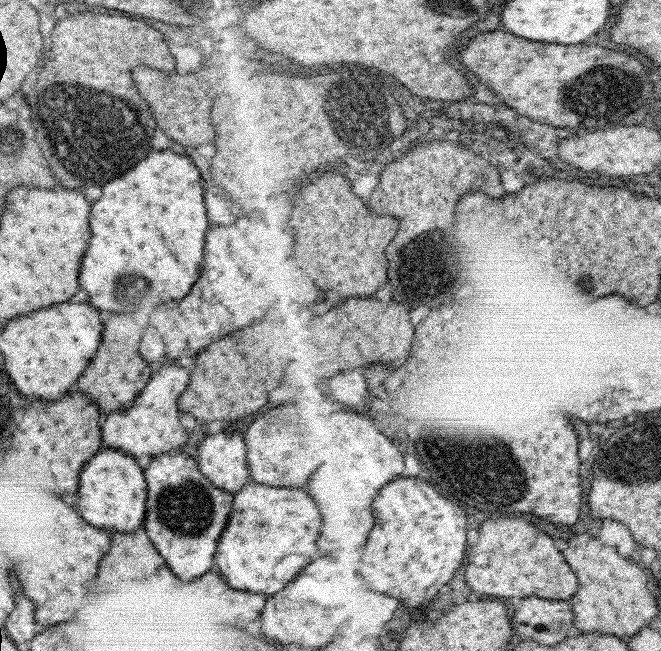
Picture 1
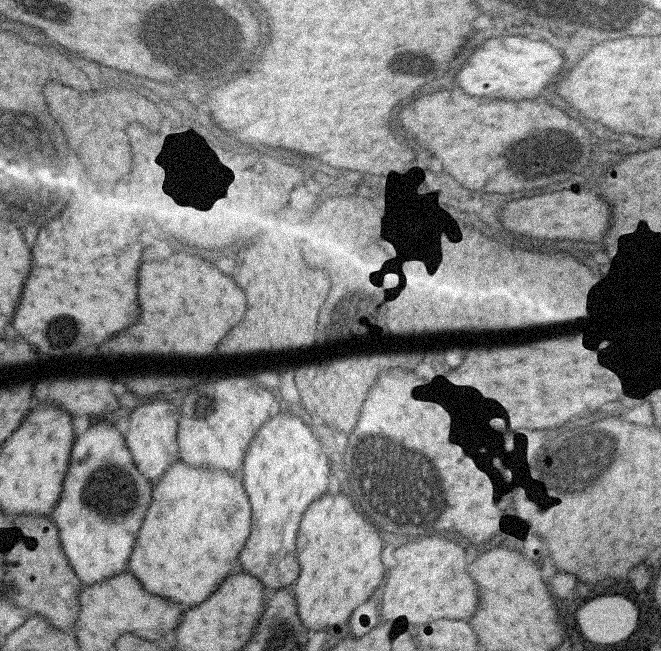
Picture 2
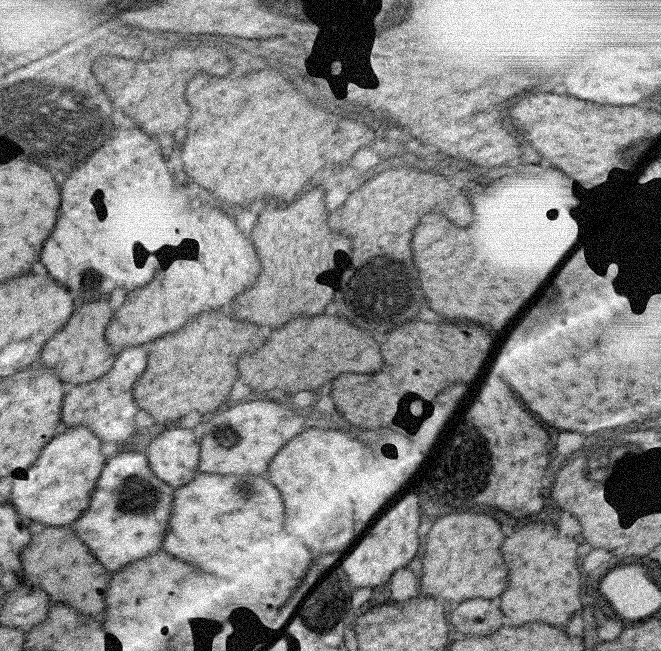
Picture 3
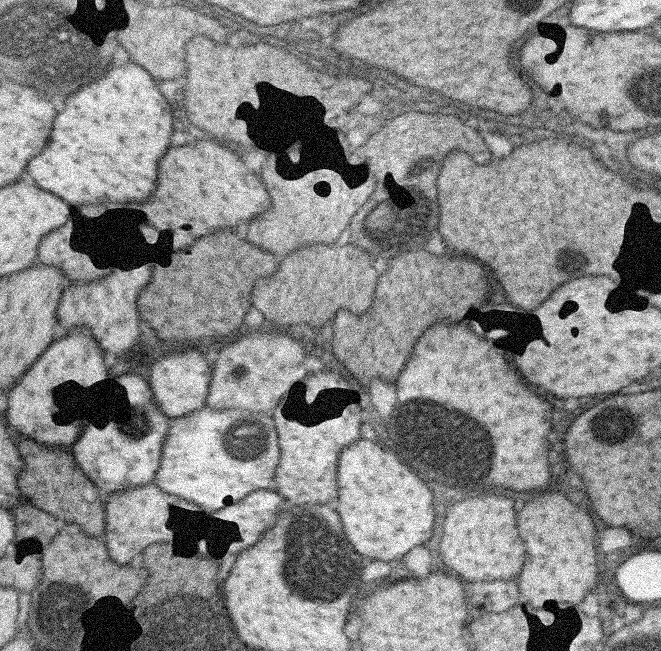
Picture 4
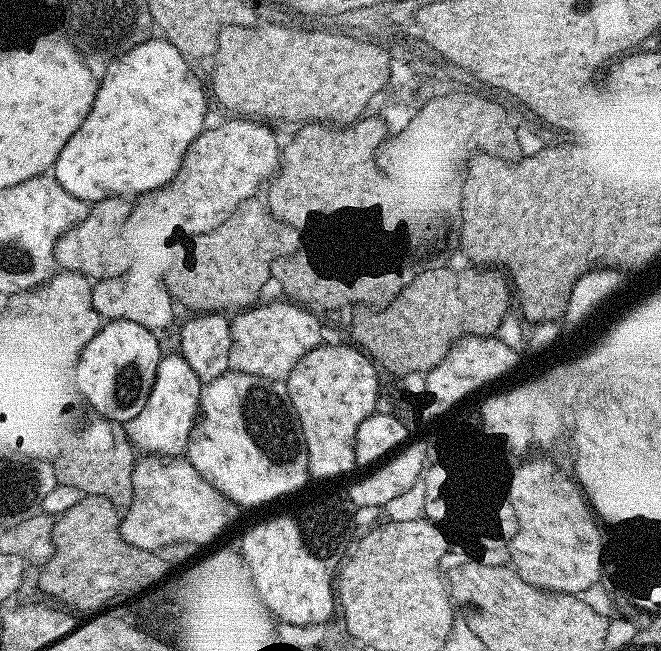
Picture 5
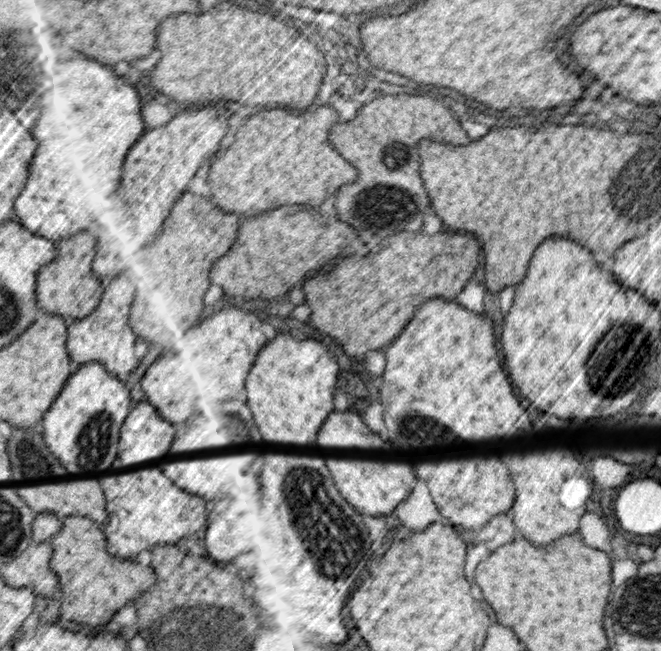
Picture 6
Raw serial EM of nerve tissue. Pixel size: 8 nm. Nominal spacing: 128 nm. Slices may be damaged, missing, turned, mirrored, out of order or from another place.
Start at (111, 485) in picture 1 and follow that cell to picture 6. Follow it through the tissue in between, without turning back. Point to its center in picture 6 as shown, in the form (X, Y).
(86, 429)

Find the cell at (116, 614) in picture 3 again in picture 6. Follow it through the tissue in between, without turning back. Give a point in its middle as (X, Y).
(145, 508)

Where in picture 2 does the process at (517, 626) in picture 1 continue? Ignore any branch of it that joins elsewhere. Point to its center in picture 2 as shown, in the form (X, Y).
(450, 641)

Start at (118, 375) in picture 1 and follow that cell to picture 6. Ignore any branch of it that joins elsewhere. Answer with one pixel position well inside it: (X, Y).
(72, 285)

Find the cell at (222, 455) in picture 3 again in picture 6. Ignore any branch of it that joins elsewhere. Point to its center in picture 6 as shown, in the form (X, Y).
(215, 360)

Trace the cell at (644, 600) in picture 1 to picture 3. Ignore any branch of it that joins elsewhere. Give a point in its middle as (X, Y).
(543, 582)

